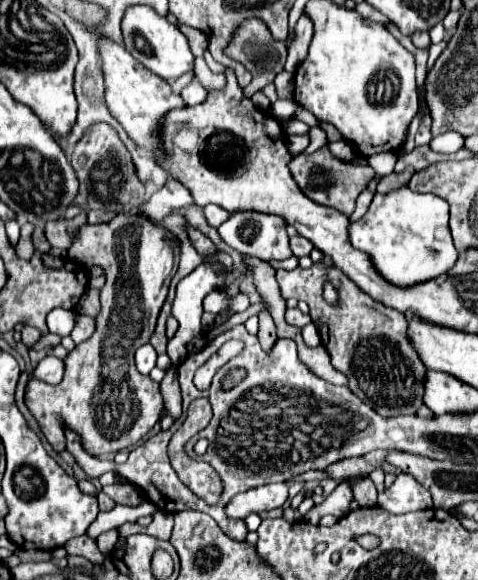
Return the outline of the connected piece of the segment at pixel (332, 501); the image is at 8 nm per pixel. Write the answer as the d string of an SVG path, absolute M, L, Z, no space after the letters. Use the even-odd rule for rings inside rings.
M339 484L327 498L323 504L317 504L313 506L313 510L309 510L309 514L305 516L309 522L313 524L319 524L319 520L325 516L325 514L335 514L339 518L347 516L349 514L349 506L351 506L351 500L353 500L353 490L347 486L347 484Z

